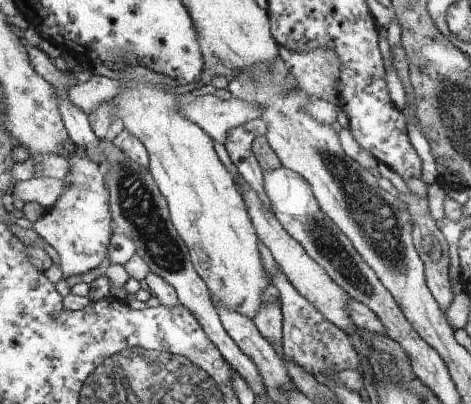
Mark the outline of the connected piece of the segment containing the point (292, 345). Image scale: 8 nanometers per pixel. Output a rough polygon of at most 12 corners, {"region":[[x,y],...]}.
{"region":[[275,264],[282,357],[305,371],[358,370],[349,336]]}

